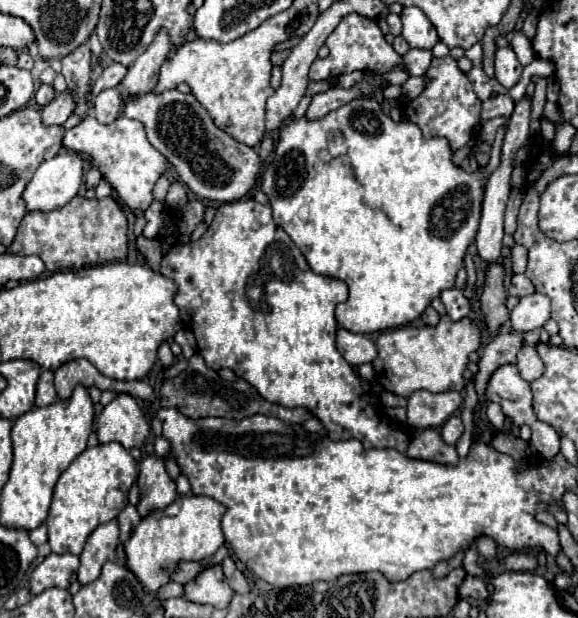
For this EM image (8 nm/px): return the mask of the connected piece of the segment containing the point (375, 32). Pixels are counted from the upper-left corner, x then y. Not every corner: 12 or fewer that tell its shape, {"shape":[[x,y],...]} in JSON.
{"shape":[[346,16],[310,80],[402,64],[378,24]]}

